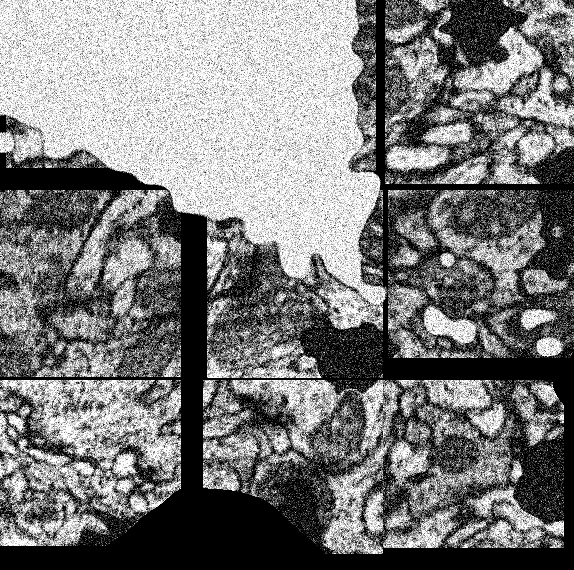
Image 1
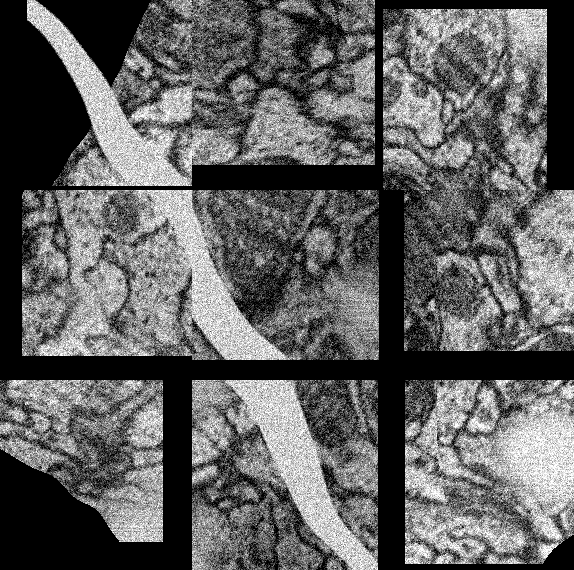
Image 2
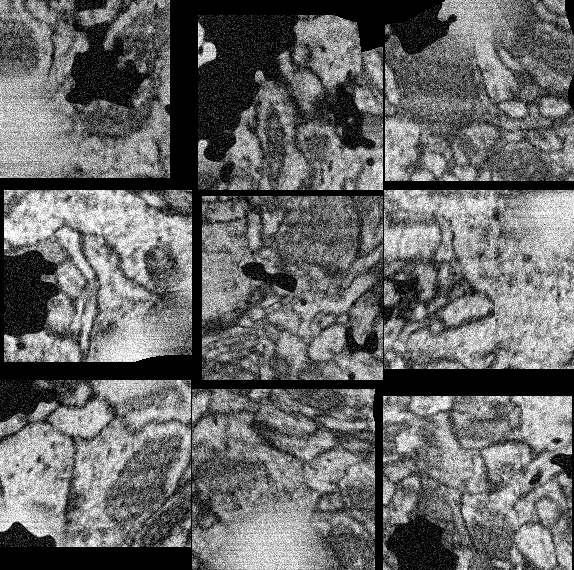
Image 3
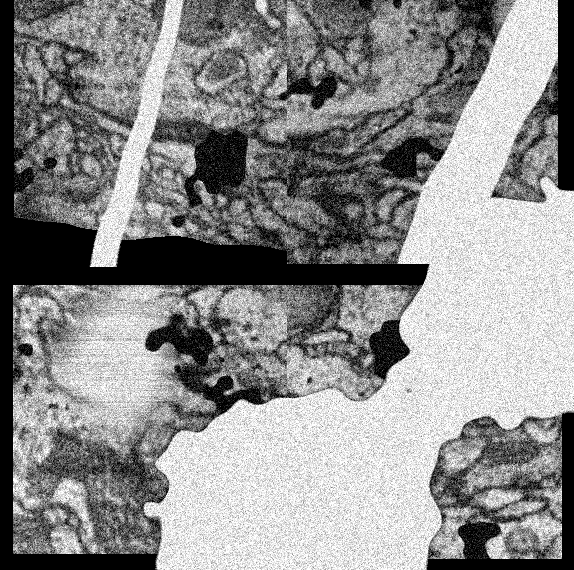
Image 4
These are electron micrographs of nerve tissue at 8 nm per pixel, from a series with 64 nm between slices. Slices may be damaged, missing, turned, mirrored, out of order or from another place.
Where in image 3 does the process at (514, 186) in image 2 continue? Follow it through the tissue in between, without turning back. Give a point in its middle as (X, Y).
(462, 311)

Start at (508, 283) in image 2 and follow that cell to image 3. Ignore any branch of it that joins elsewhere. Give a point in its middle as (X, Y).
(220, 212)

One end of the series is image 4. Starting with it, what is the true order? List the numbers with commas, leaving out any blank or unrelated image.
4, 1, 3, 2

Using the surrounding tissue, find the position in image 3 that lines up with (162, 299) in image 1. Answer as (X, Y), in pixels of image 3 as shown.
(489, 536)

